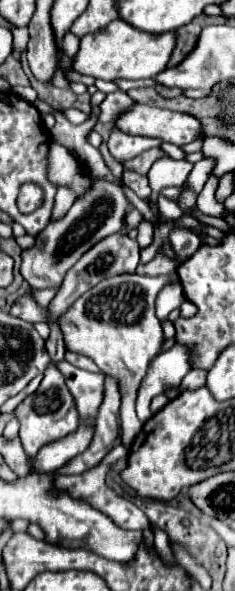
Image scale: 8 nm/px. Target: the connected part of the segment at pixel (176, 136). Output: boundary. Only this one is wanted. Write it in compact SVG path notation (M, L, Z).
M140 102L122 112L114 124L116 128L122 128L122 132L130 132L132 136L158 138L176 146L194 142L200 132L200 122L194 116Z

